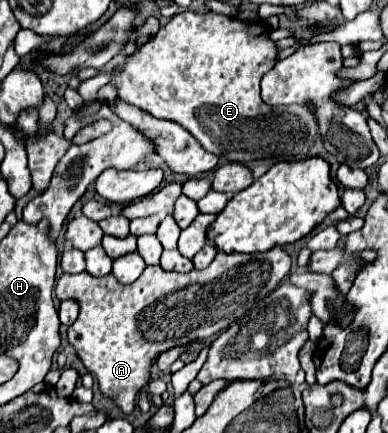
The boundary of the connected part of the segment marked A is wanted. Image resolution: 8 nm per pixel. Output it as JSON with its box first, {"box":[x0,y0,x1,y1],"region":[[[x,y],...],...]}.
{"box":[55,245,291,413],"region":[[[277,245],[265,253],[223,253],[219,251],[215,261],[207,269],[193,269],[189,273],[165,271],[161,267],[145,267],[141,277],[131,285],[119,283],[111,273],[103,277],[95,277],[87,271],[77,275],[63,273],[57,281],[55,293],[67,293],[69,299],[79,301],[79,317],[69,327],[69,343],[75,347],[79,359],[89,369],[89,373],[97,379],[99,389],[105,397],[113,399],[113,403],[123,413],[133,413],[139,391],[149,381],[149,371],[153,361],[167,349],[191,343],[195,339],[205,339],[215,335],[217,331],[229,327],[237,319],[241,319],[255,303],[267,297],[289,273],[291,257]]]}

